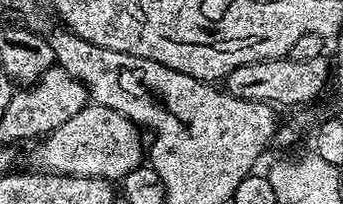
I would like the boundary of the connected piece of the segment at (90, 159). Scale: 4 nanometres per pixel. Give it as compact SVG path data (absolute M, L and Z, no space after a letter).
M88 102L65 126L57 126L49 135L42 137L34 145L35 153L31 160L40 172L55 172L58 176L88 176L89 178L101 178L112 182L122 181L129 170L140 167L145 160L145 140L142 140L141 129L133 123L125 114L117 110L109 110L109 106L101 106Z

